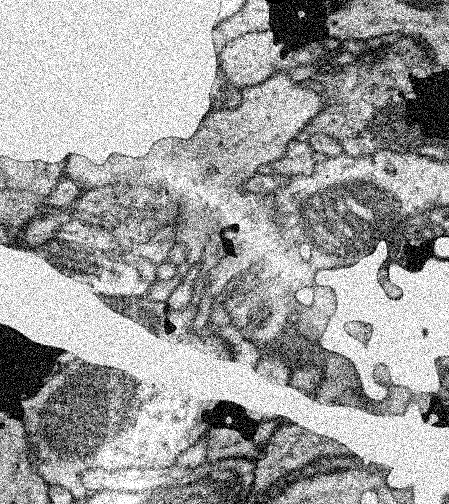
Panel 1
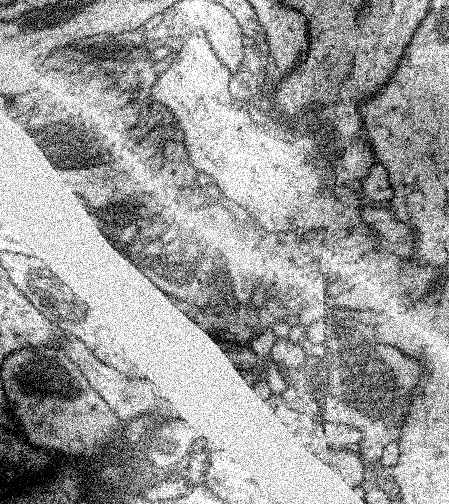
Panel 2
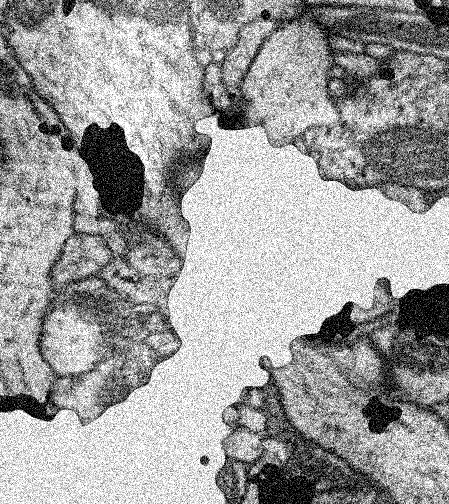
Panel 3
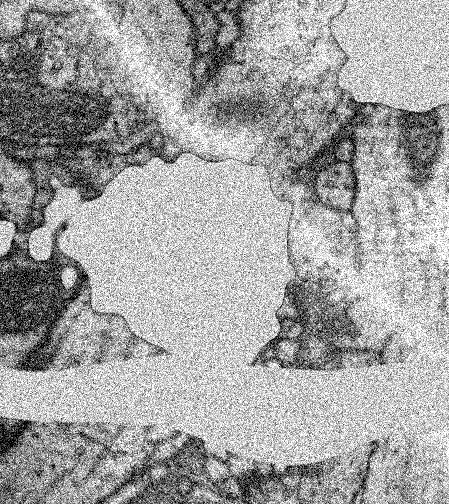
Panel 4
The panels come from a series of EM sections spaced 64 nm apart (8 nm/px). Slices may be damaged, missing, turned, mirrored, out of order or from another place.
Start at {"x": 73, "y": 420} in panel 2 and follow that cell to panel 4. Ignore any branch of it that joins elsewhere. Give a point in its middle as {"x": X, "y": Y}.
{"x": 18, "y": 296}

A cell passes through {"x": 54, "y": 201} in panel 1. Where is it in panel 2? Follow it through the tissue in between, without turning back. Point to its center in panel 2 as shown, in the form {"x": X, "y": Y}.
{"x": 375, "y": 187}

